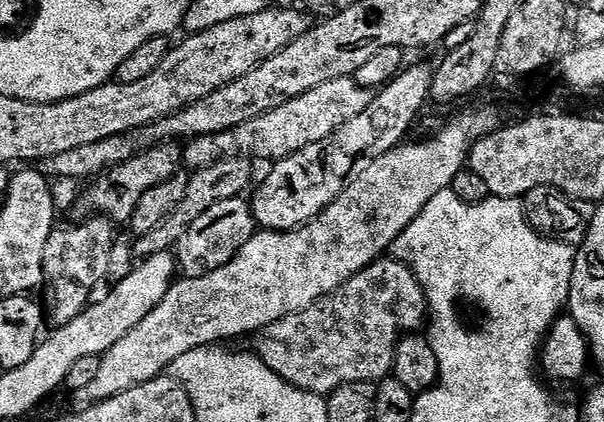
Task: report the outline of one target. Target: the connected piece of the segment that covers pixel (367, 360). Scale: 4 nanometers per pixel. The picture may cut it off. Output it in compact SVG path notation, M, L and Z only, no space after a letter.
M381 257L307 309L264 327L256 336L255 354L283 381L327 397L348 383L386 378L395 367L397 331L422 326L426 311L425 294L413 272L397 259Z

